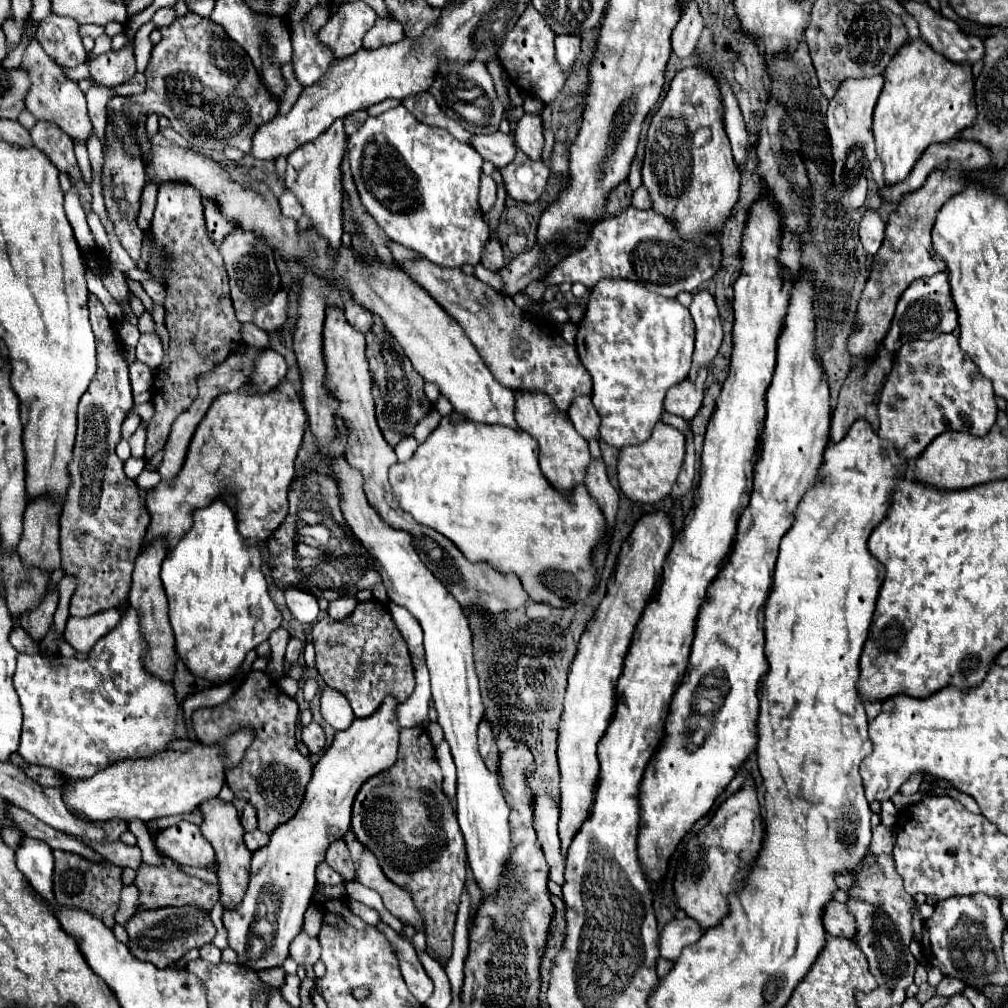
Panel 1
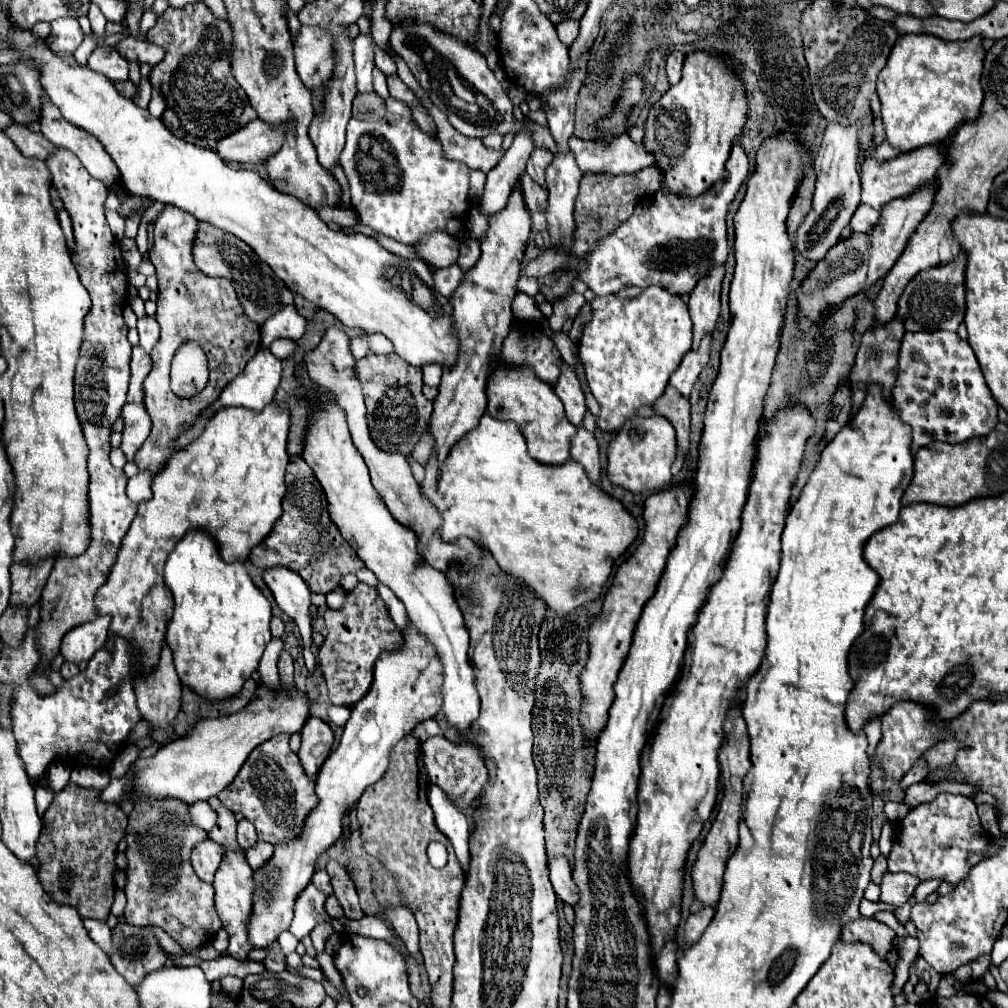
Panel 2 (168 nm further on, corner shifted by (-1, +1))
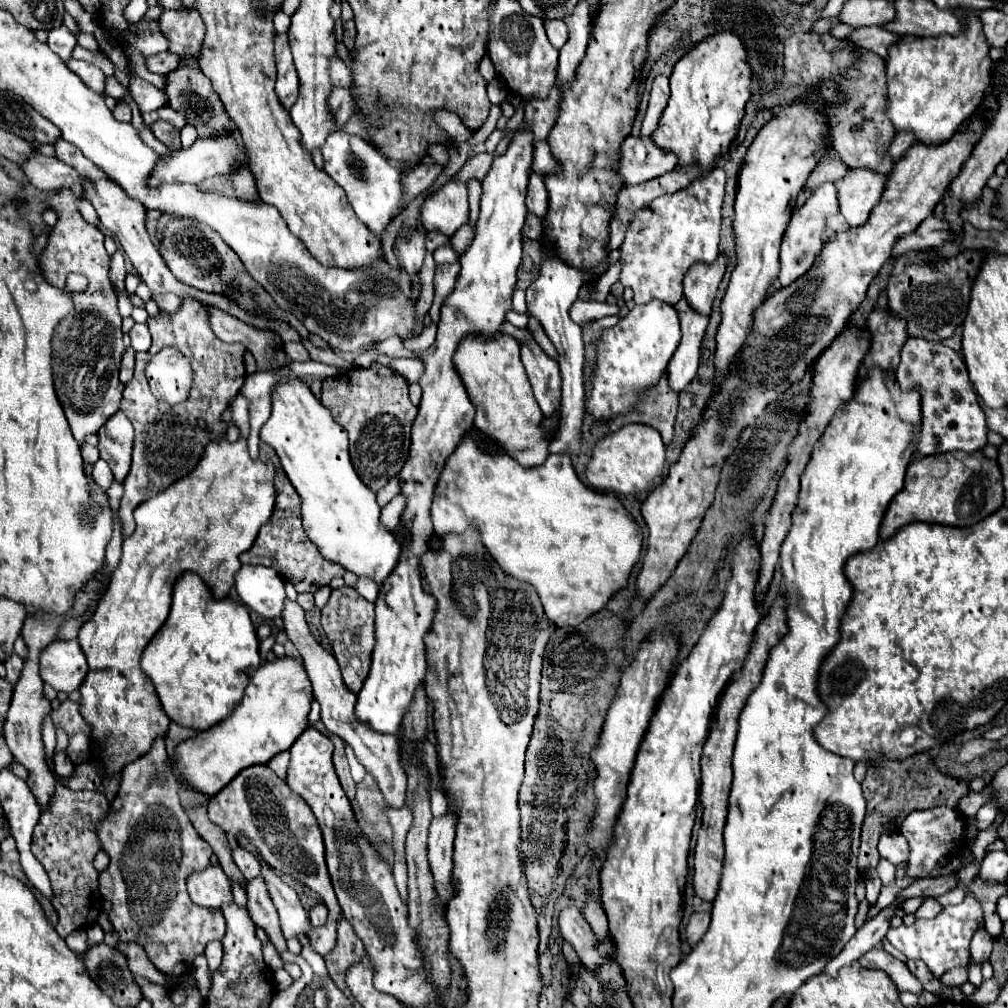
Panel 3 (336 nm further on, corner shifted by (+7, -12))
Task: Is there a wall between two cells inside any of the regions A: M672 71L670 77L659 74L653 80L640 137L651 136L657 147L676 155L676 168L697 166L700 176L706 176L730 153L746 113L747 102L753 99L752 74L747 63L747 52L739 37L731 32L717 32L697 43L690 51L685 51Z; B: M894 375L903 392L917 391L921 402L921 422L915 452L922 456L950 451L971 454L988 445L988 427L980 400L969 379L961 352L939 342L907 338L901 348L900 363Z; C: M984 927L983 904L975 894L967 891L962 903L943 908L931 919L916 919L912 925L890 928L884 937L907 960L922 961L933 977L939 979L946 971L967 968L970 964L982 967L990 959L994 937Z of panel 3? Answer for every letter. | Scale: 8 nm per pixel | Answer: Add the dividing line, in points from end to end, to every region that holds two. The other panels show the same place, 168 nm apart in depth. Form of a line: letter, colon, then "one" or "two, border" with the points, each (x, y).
A: two, border (670, 77), (669, 98), (658, 118), (657, 125), (650, 135)
B: one
C: two, border (983, 928), (979, 928), (970, 938), (970, 963)

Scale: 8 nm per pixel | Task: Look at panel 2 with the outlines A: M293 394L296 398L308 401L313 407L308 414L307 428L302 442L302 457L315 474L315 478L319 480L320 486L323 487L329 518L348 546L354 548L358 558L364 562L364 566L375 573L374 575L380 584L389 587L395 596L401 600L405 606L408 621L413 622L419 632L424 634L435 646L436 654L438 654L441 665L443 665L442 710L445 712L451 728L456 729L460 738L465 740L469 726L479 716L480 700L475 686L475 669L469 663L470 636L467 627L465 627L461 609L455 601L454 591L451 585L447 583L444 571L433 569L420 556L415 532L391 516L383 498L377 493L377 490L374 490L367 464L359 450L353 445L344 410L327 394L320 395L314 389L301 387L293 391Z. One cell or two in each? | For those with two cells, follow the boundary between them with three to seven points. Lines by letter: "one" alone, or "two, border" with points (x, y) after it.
A: one

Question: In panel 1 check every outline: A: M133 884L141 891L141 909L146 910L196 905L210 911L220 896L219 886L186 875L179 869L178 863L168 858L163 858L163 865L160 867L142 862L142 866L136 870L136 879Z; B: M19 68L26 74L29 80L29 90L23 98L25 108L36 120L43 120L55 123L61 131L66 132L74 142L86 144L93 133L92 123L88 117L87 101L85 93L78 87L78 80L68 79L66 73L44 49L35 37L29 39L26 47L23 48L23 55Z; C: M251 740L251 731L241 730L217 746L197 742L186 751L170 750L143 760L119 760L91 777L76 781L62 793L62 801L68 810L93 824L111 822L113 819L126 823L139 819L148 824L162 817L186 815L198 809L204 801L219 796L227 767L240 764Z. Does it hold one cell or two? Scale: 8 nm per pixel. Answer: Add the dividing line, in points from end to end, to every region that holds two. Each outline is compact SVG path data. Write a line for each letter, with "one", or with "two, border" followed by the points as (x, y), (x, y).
A: one
B: one
C: one

